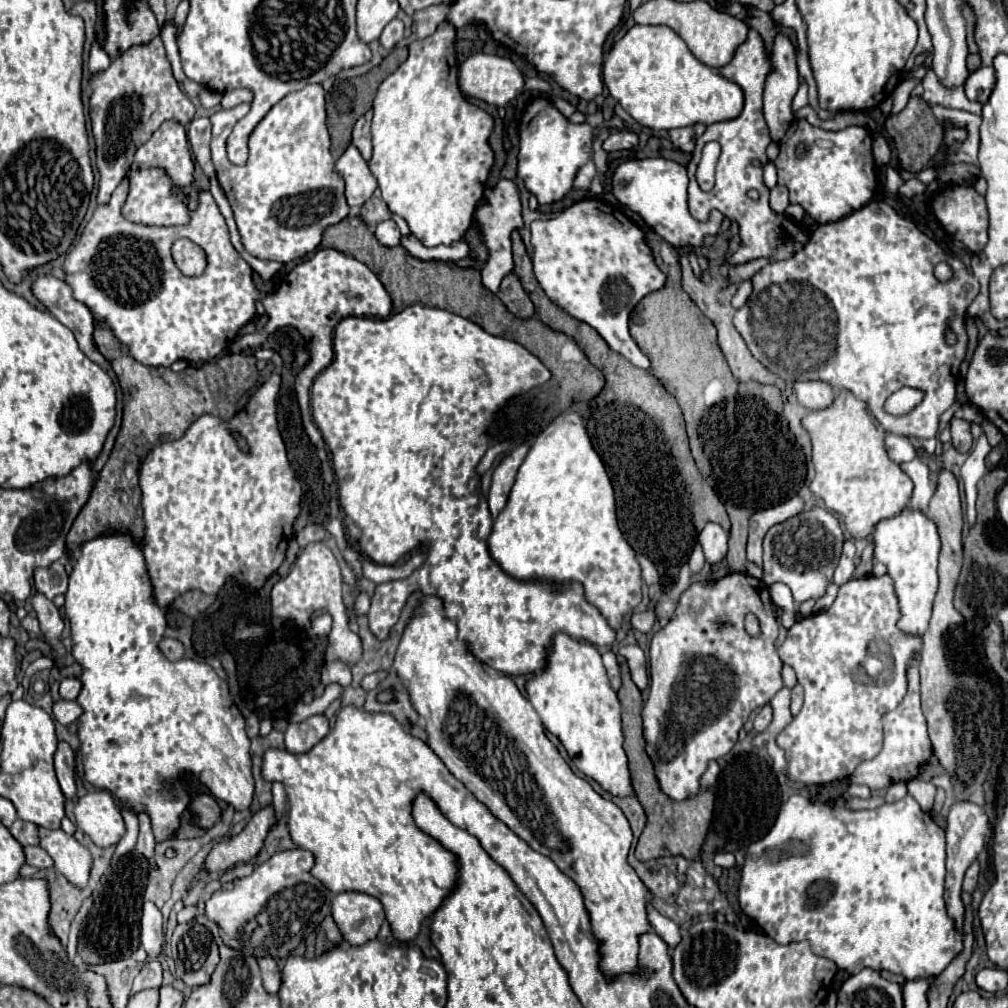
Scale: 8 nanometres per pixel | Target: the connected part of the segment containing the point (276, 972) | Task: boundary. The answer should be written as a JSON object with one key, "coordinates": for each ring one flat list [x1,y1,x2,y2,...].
{"coordinates":[[264,957,258,961,260,971,262,971,262,981,264,981,264,989,268,993,278,993,280,989,280,969,276,965,276,961,272,957]]}

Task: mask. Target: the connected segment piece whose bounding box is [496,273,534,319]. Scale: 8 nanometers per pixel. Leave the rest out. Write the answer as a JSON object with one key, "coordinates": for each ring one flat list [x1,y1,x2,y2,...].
{"coordinates":[[508,273,502,279,500,291,496,295,508,307,508,311,514,313,516,317,528,319,528,317,534,315,534,305,528,299,528,295,524,293,524,289,522,289,522,285,520,285,520,281,518,281,518,277,514,273]]}

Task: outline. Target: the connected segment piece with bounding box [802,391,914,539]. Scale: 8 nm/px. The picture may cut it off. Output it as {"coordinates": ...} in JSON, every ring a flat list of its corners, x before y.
{"coordinates":[[840,391,834,403,822,411,812,411,802,419,802,427,812,439,812,463,816,477,810,489,822,497,828,511,844,517,854,539,866,539,880,519,900,515,910,505,914,483,888,459,884,449,884,427,868,411,868,405,850,391]]}

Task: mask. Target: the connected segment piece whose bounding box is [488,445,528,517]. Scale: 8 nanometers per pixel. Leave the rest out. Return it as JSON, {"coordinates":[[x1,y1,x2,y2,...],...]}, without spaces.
{"coordinates":[[518,445,494,471,494,477,492,477,492,487,490,487,490,495,488,495,488,505,490,505,490,511,492,515,496,517,504,505,508,503,508,495,512,491,512,485,516,481,516,473,518,473,518,467,522,465,524,457,528,453,528,447,526,445]]}

